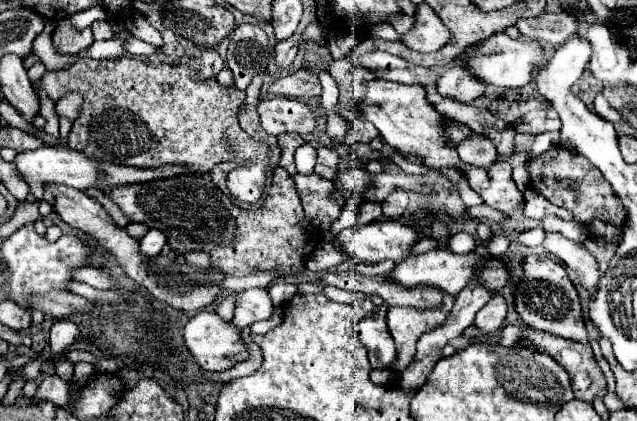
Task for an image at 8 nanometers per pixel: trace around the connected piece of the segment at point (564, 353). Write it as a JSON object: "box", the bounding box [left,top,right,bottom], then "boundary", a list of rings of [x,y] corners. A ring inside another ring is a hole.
{"box":[523,327,607,403],"boundary":[[[525,327],[525,337],[523,341],[527,345],[533,345],[535,349],[543,351],[543,353],[549,353],[553,355],[553,359],[569,373],[571,381],[573,381],[573,393],[575,393],[575,399],[583,399],[587,403],[593,401],[593,397],[603,397],[605,391],[607,391],[607,383],[605,383],[605,377],[597,365],[597,359],[593,355],[593,349],[589,343],[575,343],[575,341],[569,341],[569,339],[563,339],[563,337],[555,337],[551,333],[543,333],[543,331],[535,331],[535,329],[529,329]]]}

